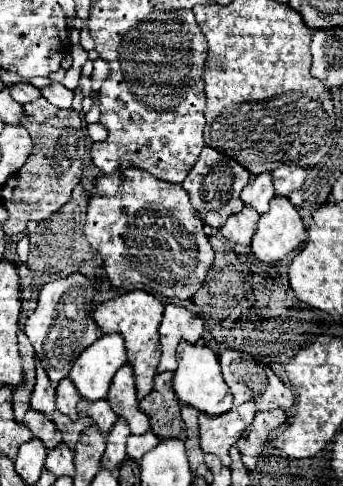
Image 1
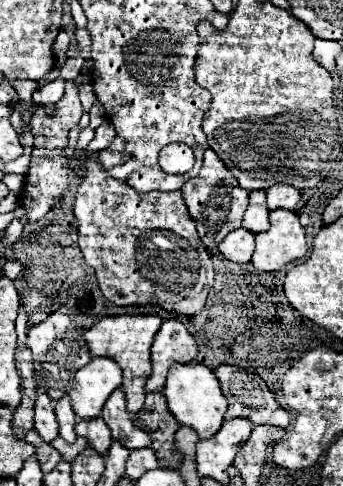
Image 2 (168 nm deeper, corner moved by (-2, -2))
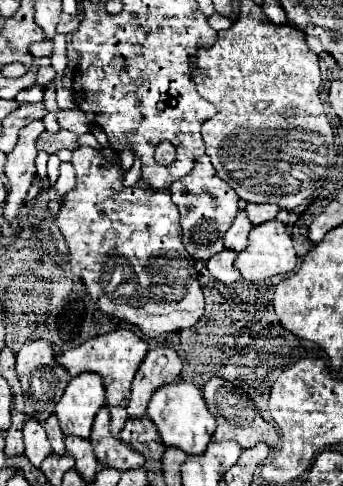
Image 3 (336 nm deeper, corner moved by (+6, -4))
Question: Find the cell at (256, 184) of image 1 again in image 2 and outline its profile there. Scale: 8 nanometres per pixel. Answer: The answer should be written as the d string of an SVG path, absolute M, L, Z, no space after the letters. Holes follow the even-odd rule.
M252 190L250 192L250 204L244 214L244 226L250 228L254 234L264 232L268 228L268 208L266 208L266 192L264 190Z

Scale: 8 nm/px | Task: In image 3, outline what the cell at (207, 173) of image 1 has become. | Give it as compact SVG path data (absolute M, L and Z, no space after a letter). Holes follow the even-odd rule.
M206 154L194 164L194 168L186 176L172 182L170 192L172 192L172 200L180 208L182 242L186 250L190 252L194 260L208 260L210 258L210 230L228 230L228 226L232 224L232 218L236 218L238 214L238 202L240 202L238 194L224 180L218 178Z

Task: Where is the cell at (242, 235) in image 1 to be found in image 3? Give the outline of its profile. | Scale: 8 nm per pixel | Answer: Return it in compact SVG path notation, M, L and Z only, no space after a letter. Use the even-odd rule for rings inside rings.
M222 250L220 254L214 254L206 262L206 268L208 268L210 276L216 282L222 282L222 284L234 284L236 280L240 280L240 272L234 268L236 256L238 254L232 254L232 250Z

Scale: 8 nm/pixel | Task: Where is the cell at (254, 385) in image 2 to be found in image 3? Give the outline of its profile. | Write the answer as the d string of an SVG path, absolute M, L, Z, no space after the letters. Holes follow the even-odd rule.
M212 378L202 388L202 394L208 404L208 410L216 418L216 432L212 440L234 440L242 450L252 448L258 442L264 442L270 448L276 446L278 430L260 416L258 408L246 408L246 406L252 406L252 402L248 402L248 396L238 386L234 386L232 382L224 382L224 378Z

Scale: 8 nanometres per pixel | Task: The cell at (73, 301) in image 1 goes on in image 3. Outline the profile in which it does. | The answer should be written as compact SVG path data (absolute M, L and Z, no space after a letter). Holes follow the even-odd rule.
M36 340L36 342L28 342L20 348L20 352L16 354L16 374L22 386L22 394L24 394L24 414L30 416L34 420L38 420L40 424L46 422L46 418L50 414L54 414L54 406L58 404L58 400L64 394L64 388L68 386L68 382L72 380L68 376L68 372L62 366L56 366L54 354L52 354L52 346L46 340Z

